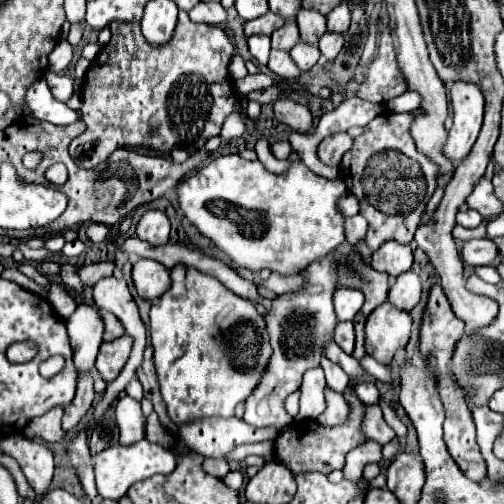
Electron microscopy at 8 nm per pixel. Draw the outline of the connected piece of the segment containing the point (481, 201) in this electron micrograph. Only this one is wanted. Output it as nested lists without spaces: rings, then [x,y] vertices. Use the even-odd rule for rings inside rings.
[[[480,179],[472,193],[468,195],[466,199],[466,205],[478,213],[482,213],[482,217],[490,217],[490,215],[500,215],[500,201],[496,199],[494,195],[494,189],[492,189],[492,183],[488,179]]]

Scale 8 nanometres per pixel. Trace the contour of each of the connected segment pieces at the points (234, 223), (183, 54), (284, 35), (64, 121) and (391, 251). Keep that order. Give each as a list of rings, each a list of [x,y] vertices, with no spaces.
[[[222,155],[196,169],[188,181],[178,187],[178,201],[184,215],[200,229],[200,233],[212,239],[236,265],[250,271],[270,269],[282,275],[294,275],[344,241],[344,215],[336,205],[342,193],[346,193],[342,179],[320,177],[302,161],[294,161],[286,173],[274,175],[266,171],[260,161],[246,161],[240,155]]]
[[[180,11],[172,41],[160,49],[154,49],[144,41],[138,23],[120,25],[114,21],[110,31],[112,39],[100,49],[88,67],[80,91],[80,119],[84,119],[88,129],[70,143],[70,155],[76,165],[92,169],[104,163],[118,147],[152,147],[156,151],[172,151],[174,147],[180,147],[194,153],[202,149],[210,137],[220,135],[224,119],[236,109],[236,93],[228,79],[228,63],[234,55],[234,45],[220,27],[194,23],[186,11]]]
[[[294,19],[286,21],[280,29],[272,33],[272,49],[290,51],[298,41],[300,41],[300,33],[298,33],[298,25]]]
[[[44,79],[30,85],[26,93],[26,101],[22,105],[16,105],[16,109],[20,109],[20,113],[24,115],[32,115],[36,119],[42,119],[54,125],[68,125],[78,119],[74,109],[70,109],[66,103],[60,103],[52,97],[48,83]]]
[[[386,241],[378,251],[372,253],[372,269],[398,277],[400,273],[410,271],[412,267],[412,249],[396,241]]]

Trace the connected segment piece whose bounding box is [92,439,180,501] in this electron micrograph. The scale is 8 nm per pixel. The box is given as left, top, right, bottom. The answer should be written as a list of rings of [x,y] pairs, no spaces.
[[[142,439],[136,445],[124,447],[124,445],[114,445],[110,449],[106,449],[104,453],[98,453],[94,457],[94,473],[96,473],[96,487],[102,499],[120,499],[126,495],[126,491],[136,483],[136,481],[144,481],[156,473],[168,475],[174,471],[176,463],[180,459],[180,453],[164,449],[160,445],[154,445],[146,439]]]

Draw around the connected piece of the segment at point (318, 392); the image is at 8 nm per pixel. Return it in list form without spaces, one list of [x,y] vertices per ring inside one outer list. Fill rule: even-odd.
[[[320,367],[310,369],[304,373],[302,385],[300,385],[300,413],[296,419],[316,419],[324,413],[326,401],[324,401],[324,371]]]

